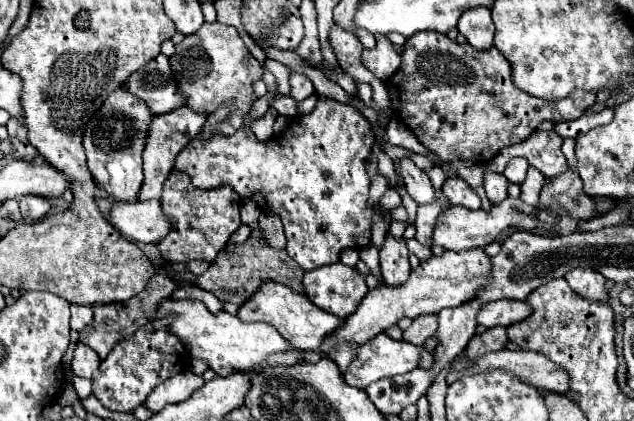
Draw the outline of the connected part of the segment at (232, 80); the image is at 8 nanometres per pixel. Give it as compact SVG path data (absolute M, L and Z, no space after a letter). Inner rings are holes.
M205 22L195 34L185 36L183 42L175 46L175 54L169 58L169 64L173 68L177 86L181 88L181 96L185 96L185 106L193 108L195 112L211 114L219 106L229 104L231 112L233 108L241 108L247 120L251 112L249 96L253 96L253 82L261 80L263 66L251 56L233 26Z

